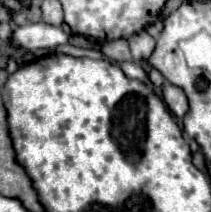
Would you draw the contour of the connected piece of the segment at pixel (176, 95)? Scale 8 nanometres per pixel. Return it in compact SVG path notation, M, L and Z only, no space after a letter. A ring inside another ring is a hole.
M164 82L164 102L176 118L182 118L188 112L188 98L184 90L170 82Z

